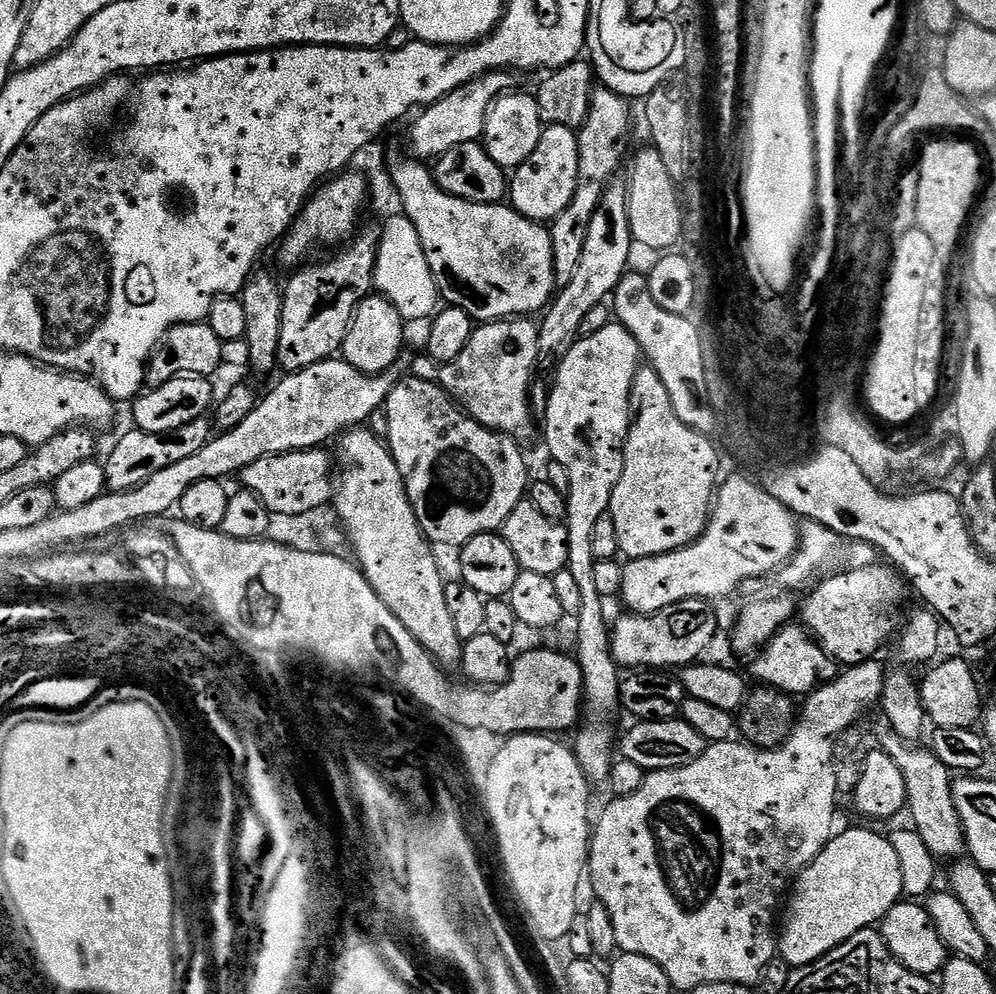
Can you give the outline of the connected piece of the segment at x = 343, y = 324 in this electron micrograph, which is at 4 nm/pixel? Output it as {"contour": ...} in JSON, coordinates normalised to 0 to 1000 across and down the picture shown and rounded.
{"contour":[[[376,228],[365,234],[354,236],[344,247],[338,248],[334,258],[321,262],[318,266],[309,264],[300,272],[294,273],[293,278],[284,287],[285,303],[283,304],[283,340],[279,340],[278,367],[286,375],[302,374],[305,370],[315,368],[324,362],[332,362],[344,351],[345,341],[351,332],[353,322],[357,319],[359,308],[374,293],[376,268],[382,246],[381,232]]]}

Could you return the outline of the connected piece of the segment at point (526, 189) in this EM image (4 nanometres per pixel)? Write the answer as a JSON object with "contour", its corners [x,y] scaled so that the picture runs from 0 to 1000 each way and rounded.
{"contour":[[[568,127],[547,128],[536,155],[516,170],[512,177],[512,205],[529,221],[553,223],[572,207],[576,191],[580,187],[580,136]]]}

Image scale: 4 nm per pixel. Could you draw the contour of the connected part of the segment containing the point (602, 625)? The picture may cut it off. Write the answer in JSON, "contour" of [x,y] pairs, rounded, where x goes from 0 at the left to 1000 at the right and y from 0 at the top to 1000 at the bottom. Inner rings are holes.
{"contour":[[[612,324],[604,332],[600,332],[600,336],[582,338],[578,345],[574,347],[572,356],[568,356],[568,360],[562,365],[561,370],[557,371],[556,378],[558,378],[558,387],[555,388],[554,395],[550,398],[550,411],[546,414],[546,443],[550,446],[550,455],[554,458],[553,462],[557,464],[557,466],[568,469],[568,477],[572,477],[572,493],[568,497],[570,500],[570,521],[568,524],[568,530],[570,532],[570,548],[572,549],[569,571],[572,573],[572,577],[576,577],[576,581],[580,585],[580,591],[584,598],[584,614],[576,622],[576,628],[578,628],[578,653],[576,653],[576,659],[578,661],[578,665],[582,667],[582,673],[586,679],[586,707],[584,709],[586,717],[584,720],[584,727],[581,729],[580,735],[577,737],[579,740],[578,748],[576,747],[576,756],[580,763],[580,767],[584,771],[584,775],[589,779],[591,786],[593,786],[595,790],[605,790],[607,786],[609,786],[610,780],[614,777],[614,770],[616,768],[614,753],[616,757],[616,754],[620,748],[620,736],[618,740],[618,732],[614,729],[614,719],[616,719],[618,715],[622,716],[624,712],[622,705],[624,672],[618,663],[616,644],[612,639],[612,632],[610,636],[610,624],[606,621],[606,608],[608,608],[607,601],[602,600],[600,598],[600,594],[596,590],[596,569],[599,564],[592,553],[592,541],[596,534],[596,529],[600,525],[600,521],[604,521],[610,515],[612,501],[616,497],[616,489],[620,489],[620,481],[624,481],[624,473],[627,472],[627,444],[631,442],[631,433],[635,430],[635,385],[639,379],[640,372],[644,369],[645,355],[641,348],[641,344],[632,336],[631,333],[629,333],[628,330],[626,330],[626,328],[622,327],[622,325]]]}

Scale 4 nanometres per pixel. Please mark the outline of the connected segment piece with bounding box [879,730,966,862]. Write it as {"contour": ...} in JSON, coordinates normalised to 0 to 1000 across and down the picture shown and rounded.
{"contour":[[[895,734],[889,736],[883,752],[890,759],[894,759],[894,763],[898,763],[898,767],[906,775],[906,781],[910,783],[912,800],[910,817],[911,820],[916,820],[915,832],[919,833],[922,839],[926,839],[926,847],[930,847],[934,859],[938,859],[941,866],[959,867],[965,864],[970,857],[968,832],[958,809],[956,798],[958,781],[949,762],[939,761],[932,753],[923,753],[925,751],[923,747],[908,744],[901,736]]]}

